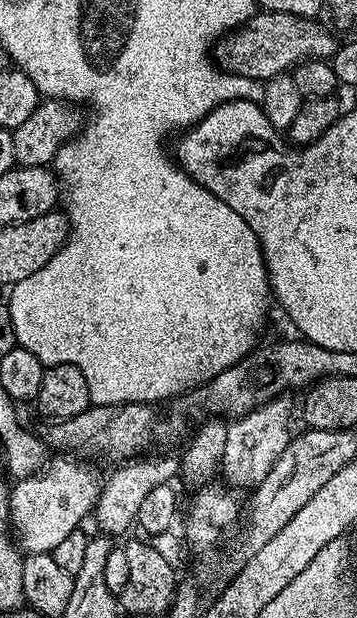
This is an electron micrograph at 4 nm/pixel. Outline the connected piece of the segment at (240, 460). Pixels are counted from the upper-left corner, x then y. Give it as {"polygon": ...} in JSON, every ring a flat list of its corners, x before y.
{"polygon":[[276,396,230,423,221,461,221,474,227,477,225,482,228,487,258,486,261,480,265,480,265,476,269,476,269,468,277,464,281,452,285,452,285,448,291,443,291,406,285,399,286,397]]}

